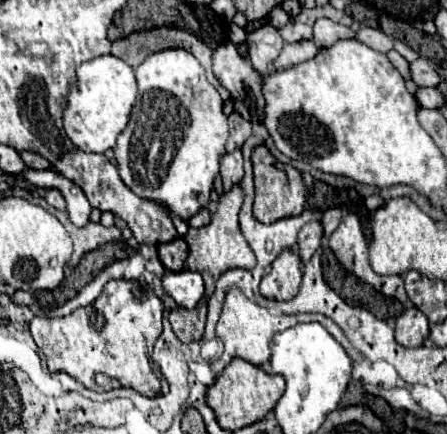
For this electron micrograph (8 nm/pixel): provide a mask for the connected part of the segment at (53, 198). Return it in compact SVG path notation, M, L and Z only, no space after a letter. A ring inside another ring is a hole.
M49 188L47 194L45 194L45 200L47 200L51 206L55 206L57 210L65 210L65 200L63 200L63 196L61 196L59 190Z

